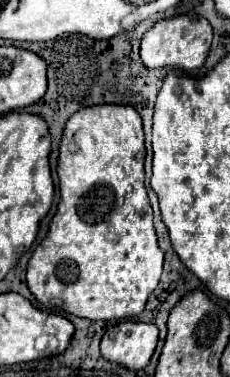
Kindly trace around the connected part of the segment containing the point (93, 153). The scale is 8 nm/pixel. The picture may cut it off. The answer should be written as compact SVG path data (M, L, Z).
M99 104L99 106L87 106L77 110L65 124L63 138L59 144L59 164L57 164L57 174L59 174L59 204L57 212L49 222L47 236L39 242L35 248L33 256L29 258L27 264L27 286L31 294L47 308L61 308L67 314L87 318L87 320L123 320L127 316L139 316L145 310L147 298L153 294L153 290L159 284L161 270L163 270L163 252L157 246L157 236L153 228L153 210L149 204L149 196L145 190L145 172L143 172L143 162L145 162L145 140L143 140L143 126L141 126L141 116L133 106L121 106L121 104Z

